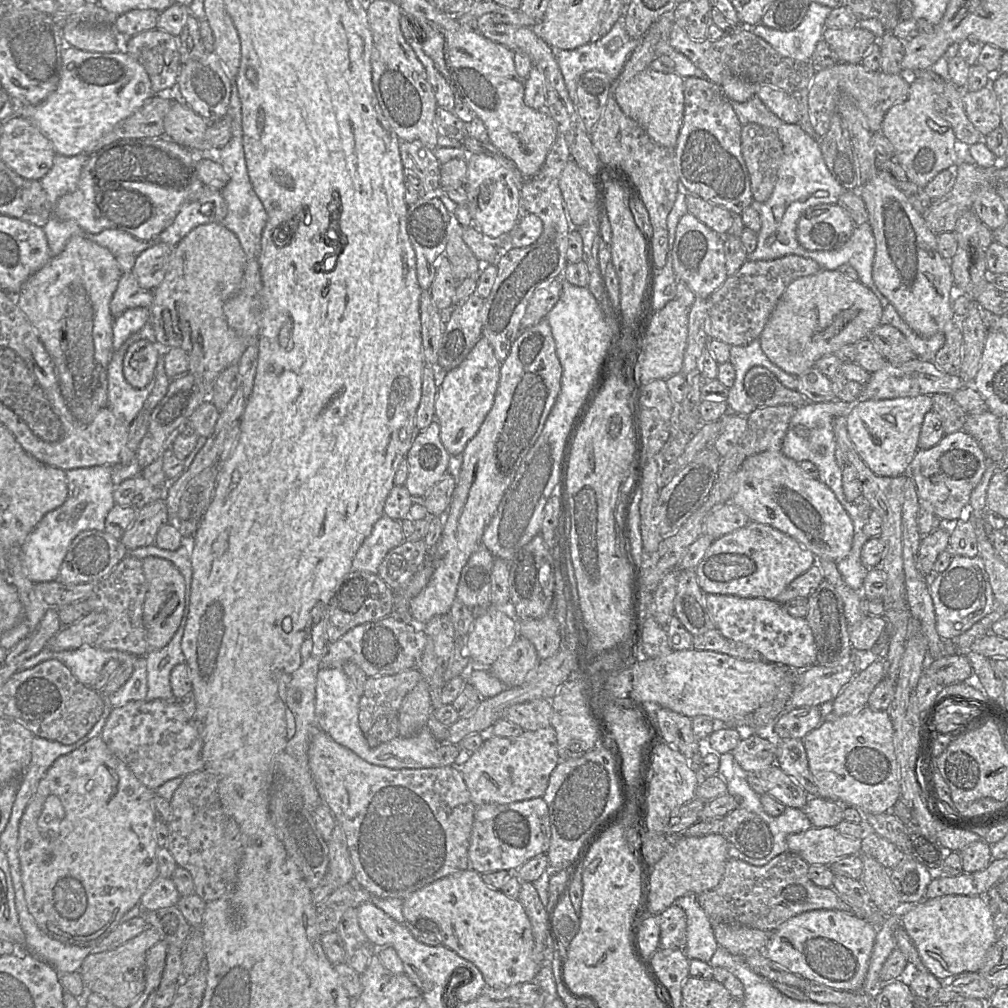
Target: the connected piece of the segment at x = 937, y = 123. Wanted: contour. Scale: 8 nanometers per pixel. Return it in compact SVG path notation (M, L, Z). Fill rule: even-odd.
M910 78L906 98L887 111L881 133L894 147L894 156L891 159L896 160L905 170L909 180L920 187L925 187L942 170L953 169L959 164L954 147L957 138L951 124L936 110L929 82Z

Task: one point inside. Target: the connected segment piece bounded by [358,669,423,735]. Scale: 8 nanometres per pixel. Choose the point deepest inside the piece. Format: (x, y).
(383, 695)

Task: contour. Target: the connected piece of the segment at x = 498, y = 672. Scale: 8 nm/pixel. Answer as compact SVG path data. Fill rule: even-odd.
M518 636L488 670L507 686L516 687L523 683L539 661L534 645L525 637Z

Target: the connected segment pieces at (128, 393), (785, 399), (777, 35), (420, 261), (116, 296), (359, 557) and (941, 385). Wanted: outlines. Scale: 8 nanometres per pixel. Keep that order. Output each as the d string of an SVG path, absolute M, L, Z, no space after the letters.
M150 322L132 334L119 349L113 350L107 369L107 407L129 426L142 409L155 384L153 376L147 386L137 389L132 387L124 377L122 366L125 352L132 343L140 339L150 339L156 342Z
M765 367L750 368L744 378L744 387L756 408L786 404L801 406L807 403L800 392L783 386Z
M812 1L801 23L791 31L776 30L765 26L763 23L758 23L749 28L756 36L764 39L780 54L796 60L811 61L817 43L823 39L823 32L826 28L825 22L831 11L832 8Z
M421 195L416 202L408 205L407 232L416 254L417 278L422 290L430 290L435 278L437 262L445 256L450 236L451 214L438 197L428 198Z
M132 272L123 273L110 301L110 312L115 318L129 308L150 308L152 302L153 290L141 288Z
M383 515L356 552L352 571L378 574L378 568L387 553L405 541L401 522Z
M920 358L909 360L900 366L894 366L886 361L881 369L870 374L869 381L862 390L861 400L892 399L918 395L933 396L935 393L952 395L959 389L968 386L968 383L959 375L948 374L939 369L933 361Z

